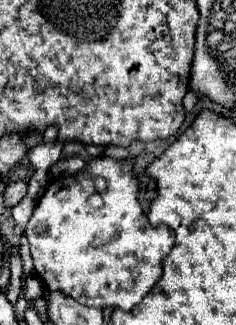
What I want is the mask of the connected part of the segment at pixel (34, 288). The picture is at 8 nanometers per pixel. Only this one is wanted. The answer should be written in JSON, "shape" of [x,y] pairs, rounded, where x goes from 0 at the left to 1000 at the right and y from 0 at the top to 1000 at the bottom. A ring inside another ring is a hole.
{"shape":[[[144,843],[110,849],[110,862],[102,862],[102,905],[110,905],[110,929],[119,935],[127,935],[127,923],[153,923],[161,911],[186,905],[186,886],[178,886],[169,862]]]}

